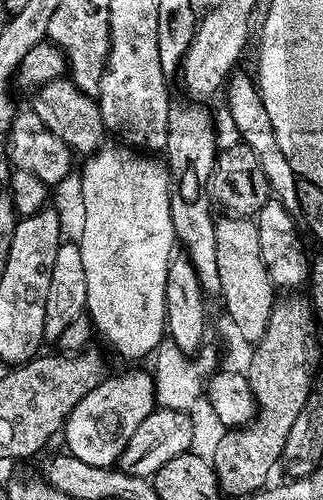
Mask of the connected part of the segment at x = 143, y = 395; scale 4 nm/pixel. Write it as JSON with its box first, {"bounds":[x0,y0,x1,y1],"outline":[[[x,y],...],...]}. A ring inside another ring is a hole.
{"bounds":[64,371,155,467],"outline":[[[149,371],[122,372],[107,380],[99,379],[98,385],[88,390],[68,414],[64,425],[65,451],[80,458],[80,462],[88,462],[88,466],[115,467],[129,438],[155,408],[154,377]]]}

